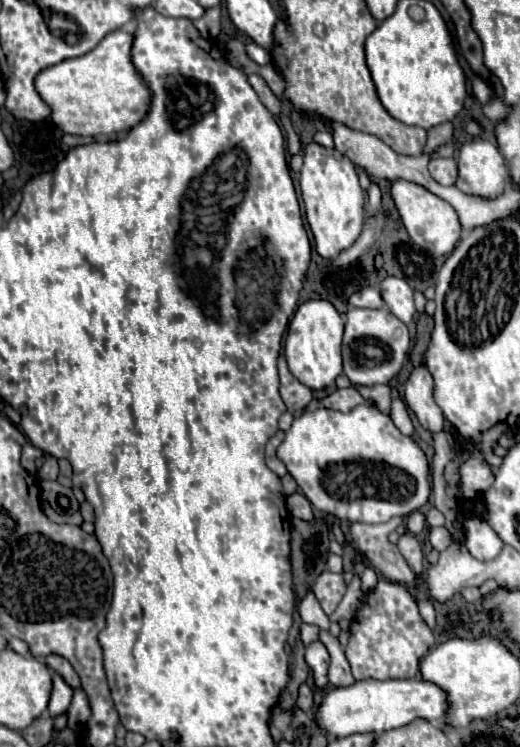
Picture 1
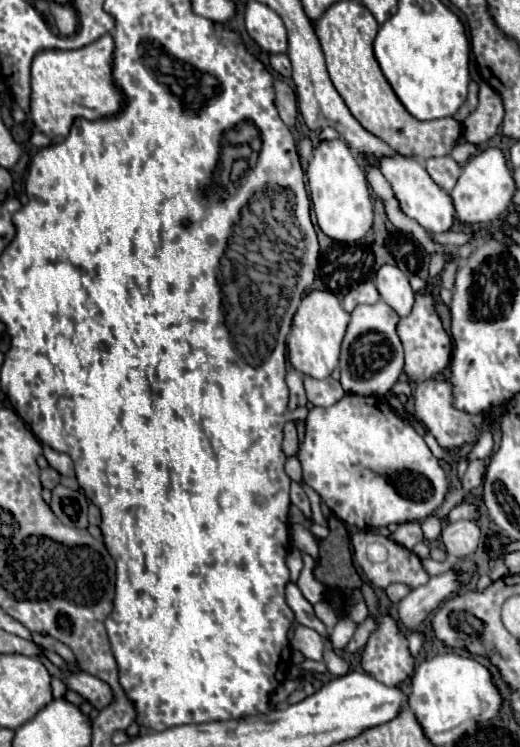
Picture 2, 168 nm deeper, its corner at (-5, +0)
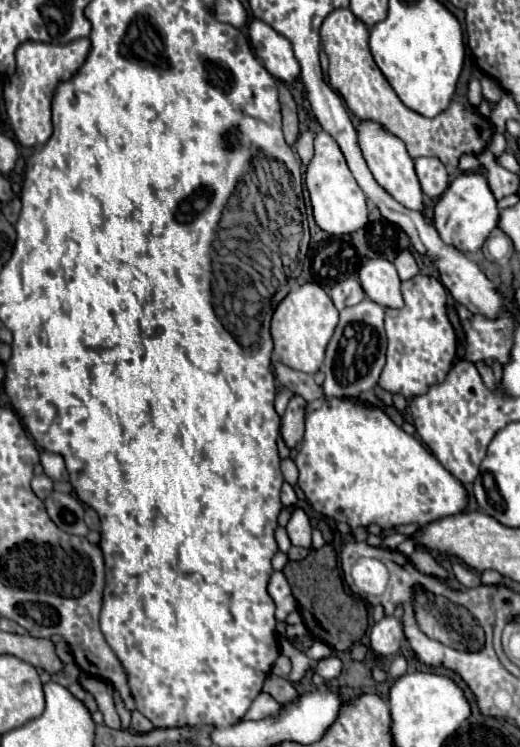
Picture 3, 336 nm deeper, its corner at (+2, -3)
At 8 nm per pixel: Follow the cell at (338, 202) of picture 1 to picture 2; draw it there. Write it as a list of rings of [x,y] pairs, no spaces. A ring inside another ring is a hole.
[[[324,140],[314,150],[314,158],[306,170],[310,198],[316,210],[316,220],[322,232],[338,242],[356,242],[372,226],[374,204],[368,192],[364,170],[358,166],[354,154],[344,140]]]

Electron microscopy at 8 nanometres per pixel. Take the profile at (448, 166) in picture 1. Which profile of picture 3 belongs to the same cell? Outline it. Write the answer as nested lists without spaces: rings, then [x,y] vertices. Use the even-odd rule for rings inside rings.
[[[419,157],[415,159],[415,171],[421,183],[421,189],[431,199],[437,199],[449,187],[449,173],[445,165],[435,157]]]

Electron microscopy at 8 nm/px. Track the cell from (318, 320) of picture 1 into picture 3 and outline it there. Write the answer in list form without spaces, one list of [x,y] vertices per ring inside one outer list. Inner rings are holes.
[[[305,283],[299,289],[291,291],[273,313],[271,319],[271,337],[275,341],[275,351],[281,351],[281,363],[291,369],[315,375],[325,359],[325,349],[339,321],[339,311],[335,309],[331,297],[323,287]]]

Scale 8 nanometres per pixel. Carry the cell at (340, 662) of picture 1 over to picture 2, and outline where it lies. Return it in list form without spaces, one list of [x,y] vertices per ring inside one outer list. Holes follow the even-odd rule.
[[[288,582],[288,584],[286,584],[286,600],[288,600],[288,606],[292,608],[294,620],[296,620],[298,624],[304,624],[304,626],[308,626],[308,628],[314,628],[314,630],[318,630],[322,636],[328,636],[326,626],[316,618],[316,614],[314,614],[314,610],[312,610],[312,604],[302,596],[298,584],[294,584],[294,582]]]

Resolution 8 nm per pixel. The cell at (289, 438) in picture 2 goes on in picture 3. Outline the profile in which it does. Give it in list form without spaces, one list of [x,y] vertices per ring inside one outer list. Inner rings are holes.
[[[293,397],[283,415],[281,437],[289,449],[293,449],[303,439],[303,423],[305,423],[305,401],[301,397]]]

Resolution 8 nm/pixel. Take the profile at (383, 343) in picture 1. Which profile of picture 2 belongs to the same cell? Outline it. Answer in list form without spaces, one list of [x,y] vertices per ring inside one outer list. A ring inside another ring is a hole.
[[[376,302],[370,306],[360,304],[352,310],[352,318],[346,336],[342,340],[342,352],[340,352],[340,384],[344,392],[362,394],[362,396],[384,396],[398,382],[404,368],[404,350],[396,334],[396,322],[398,322],[398,314],[384,302]]]

